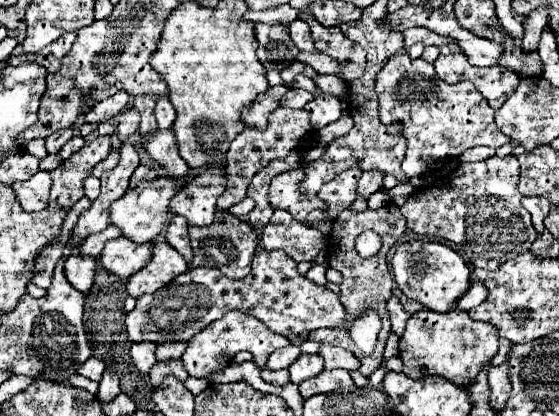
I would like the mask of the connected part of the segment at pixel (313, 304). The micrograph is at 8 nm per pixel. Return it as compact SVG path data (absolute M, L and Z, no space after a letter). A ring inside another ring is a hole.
M258 249L252 259L252 271L244 279L230 279L218 269L196 267L178 275L160 291L138 297L136 307L126 315L126 331L132 343L154 341L156 345L164 345L190 341L198 331L206 329L230 309L240 309L258 317L270 331L292 339L294 345L300 345L312 329L344 325L344 331L364 355L374 353L376 339L382 329L378 311L366 309L350 321L340 299L330 289L300 275L296 263L288 255L282 255L282 251Z

